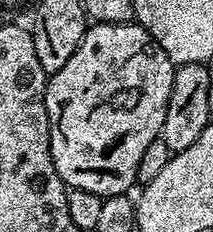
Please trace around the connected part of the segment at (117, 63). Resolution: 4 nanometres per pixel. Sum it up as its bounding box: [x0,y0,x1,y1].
[43,23,177,198]

